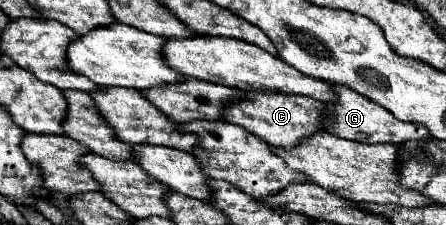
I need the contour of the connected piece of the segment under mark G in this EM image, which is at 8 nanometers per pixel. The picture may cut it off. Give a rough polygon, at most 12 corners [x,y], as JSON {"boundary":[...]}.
{"boundary":[[344,85],[326,131],[360,143],[428,141],[424,125]]}

